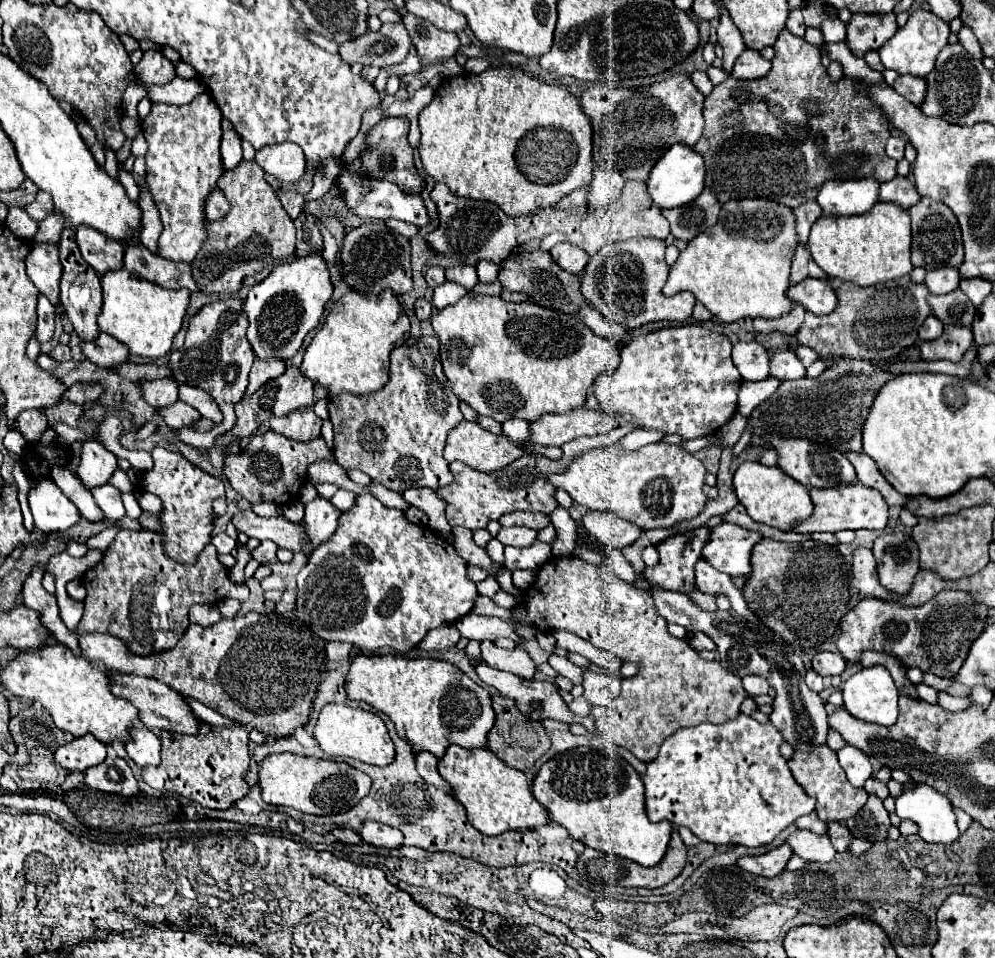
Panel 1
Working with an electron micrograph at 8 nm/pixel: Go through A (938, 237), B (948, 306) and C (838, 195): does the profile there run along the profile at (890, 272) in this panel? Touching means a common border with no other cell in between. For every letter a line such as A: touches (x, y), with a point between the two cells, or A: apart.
A: touches (910, 238)
B: apart
C: touches (851, 215)

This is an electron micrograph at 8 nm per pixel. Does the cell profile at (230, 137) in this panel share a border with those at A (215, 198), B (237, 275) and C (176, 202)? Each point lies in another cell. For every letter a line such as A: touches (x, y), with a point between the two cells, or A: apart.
A: apart
B: touches (234, 167)
C: touches (221, 152)

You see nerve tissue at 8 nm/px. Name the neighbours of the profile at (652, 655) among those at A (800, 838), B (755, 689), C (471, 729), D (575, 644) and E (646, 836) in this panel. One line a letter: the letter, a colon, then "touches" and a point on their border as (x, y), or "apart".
A: apart
B: touches (743, 688)
C: apart
D: touches (583, 639)
E: touches (609, 752)

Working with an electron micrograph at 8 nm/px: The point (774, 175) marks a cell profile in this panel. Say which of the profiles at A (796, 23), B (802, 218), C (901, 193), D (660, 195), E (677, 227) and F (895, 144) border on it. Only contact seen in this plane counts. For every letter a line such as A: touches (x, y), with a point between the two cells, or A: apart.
A: touches (793, 33)
B: touches (803, 203)
C: touches (889, 180)
D: touches (703, 163)
E: touches (714, 194)
F: touches (885, 150)

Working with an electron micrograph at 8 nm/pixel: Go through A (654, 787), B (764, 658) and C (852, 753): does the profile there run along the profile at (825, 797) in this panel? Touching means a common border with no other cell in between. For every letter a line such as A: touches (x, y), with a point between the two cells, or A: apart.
A: touches (800, 785)
B: touches (810, 750)
C: touches (845, 773)

